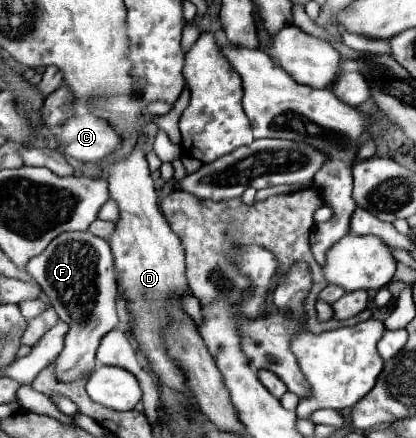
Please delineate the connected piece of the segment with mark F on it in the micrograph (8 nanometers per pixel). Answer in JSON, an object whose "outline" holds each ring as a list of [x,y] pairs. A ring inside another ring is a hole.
{"outline":[[[67,231],[55,237],[41,255],[27,263],[27,273],[31,273],[33,279],[43,287],[59,319],[69,325],[69,331],[65,335],[65,347],[51,361],[55,377],[63,383],[71,383],[89,375],[97,365],[95,353],[103,335],[107,335],[119,323],[115,307],[117,281],[115,267],[111,263],[109,243],[89,231]]]}

